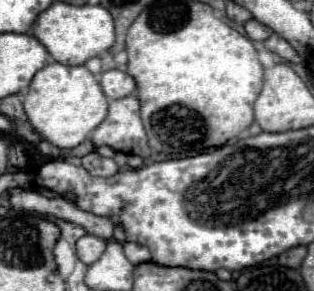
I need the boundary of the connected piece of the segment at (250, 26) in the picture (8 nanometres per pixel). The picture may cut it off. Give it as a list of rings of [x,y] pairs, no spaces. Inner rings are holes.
[[[256,19],[246,21],[246,23],[244,23],[244,31],[248,33],[248,37],[250,37],[252,41],[266,41],[266,37],[270,37],[270,33],[272,33],[270,27],[258,23]]]

